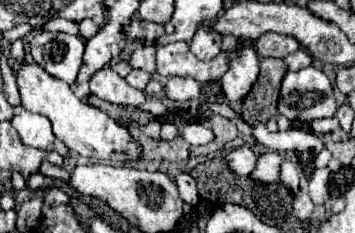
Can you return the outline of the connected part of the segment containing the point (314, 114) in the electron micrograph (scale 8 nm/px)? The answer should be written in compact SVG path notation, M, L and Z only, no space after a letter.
M307 67L301 71L289 71L283 77L279 113L287 119L313 121L337 115L337 101L329 77L317 69Z

